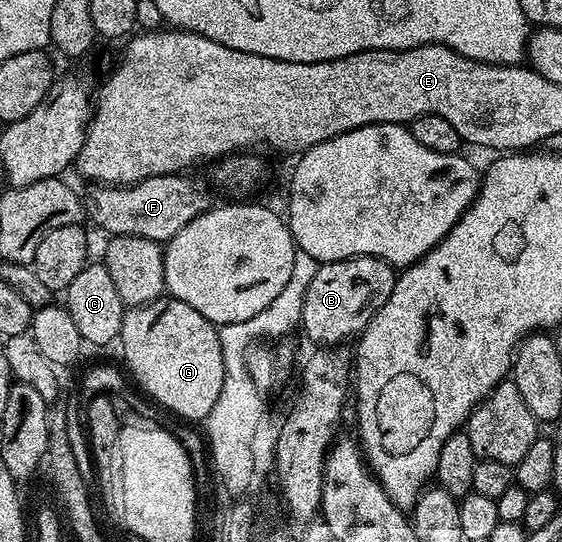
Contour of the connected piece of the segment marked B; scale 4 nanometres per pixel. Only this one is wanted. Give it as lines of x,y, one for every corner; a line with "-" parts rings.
352,257
318,264
315,279
311,279
311,287
307,287
307,295
303,299
300,328
305,329
317,347
352,342
360,337
367,323
371,323
375,311
387,303
394,280
394,266
378,257

